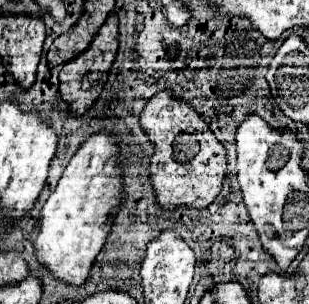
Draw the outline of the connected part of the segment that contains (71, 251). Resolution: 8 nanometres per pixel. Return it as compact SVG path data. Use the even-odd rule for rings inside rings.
M106 131L92 135L78 151L76 155L70 159L68 167L64 169L62 179L58 181L56 189L52 191L52 195L48 197L48 201L44 203L40 217L38 217L38 231L36 235L32 235L32 245L34 245L34 253L36 253L36 261L46 267L54 279L58 279L60 283L72 285L72 287L80 287L86 279L88 273L96 261L96 255L100 253L102 245L106 243L106 237L110 233L112 227L112 219L114 213L120 207L120 193L122 193L122 177L120 177L120 167L116 165L116 159L120 155L120 147L114 141L112 135L108 135Z

